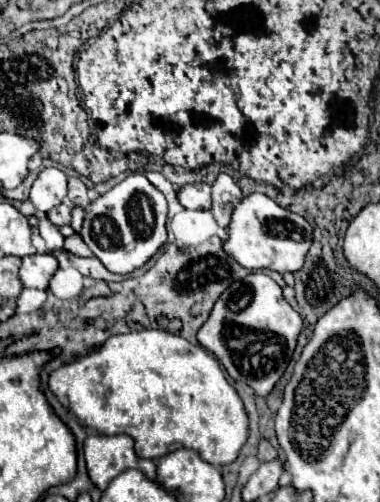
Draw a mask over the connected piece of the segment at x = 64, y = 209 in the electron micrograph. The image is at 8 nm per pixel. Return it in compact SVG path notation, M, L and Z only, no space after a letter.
M62 203L62 205L58 205L56 209L52 209L52 211L48 213L48 219L50 219L54 225L58 225L58 227L70 225L70 221L72 221L72 207L66 205L66 203Z

